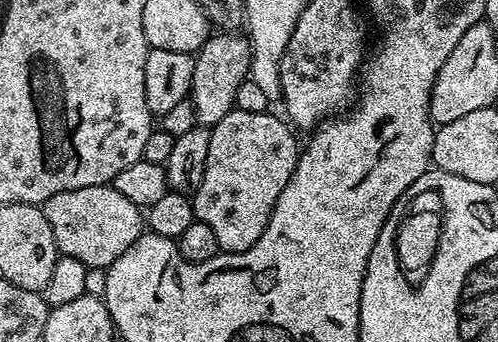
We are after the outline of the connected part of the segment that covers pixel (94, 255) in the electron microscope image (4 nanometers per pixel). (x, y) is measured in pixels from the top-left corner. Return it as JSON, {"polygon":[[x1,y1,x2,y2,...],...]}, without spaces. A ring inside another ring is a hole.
{"polygon":[[112,183,100,184,99,186,83,186,79,190,63,190,59,194,51,194,51,198,45,200,43,207,47,222,51,222,51,234,55,234,58,253,63,256,70,256,71,258,79,258,79,262,83,262,86,268,90,270,96,270,96,268,101,268,100,270,108,270,108,268,121,257,123,250,127,250,127,246,131,246,141,237,143,231,142,209,137,208,135,202,130,202,123,194,119,194,119,190,115,190]]}

